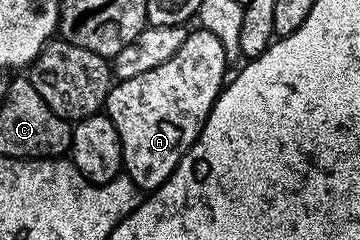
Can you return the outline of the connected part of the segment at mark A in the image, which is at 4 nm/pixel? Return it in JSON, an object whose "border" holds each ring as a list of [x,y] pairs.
{"border":[[[195,29],[187,34],[184,45],[180,45],[180,49],[176,49],[176,53],[168,57],[164,65],[156,65],[156,69],[148,69],[148,73],[140,73],[140,77],[123,79],[111,86],[106,94],[104,113],[110,118],[112,125],[116,125],[116,133],[120,133],[125,174],[143,192],[157,191],[164,181],[168,181],[186,150],[198,139],[208,113],[214,108],[214,102],[223,89],[227,78],[226,66],[228,60],[224,45],[220,45],[213,33]]]}

